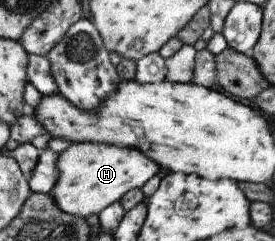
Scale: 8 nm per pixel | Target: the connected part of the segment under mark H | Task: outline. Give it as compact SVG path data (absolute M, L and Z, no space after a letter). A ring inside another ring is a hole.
M70 143L57 154L55 181L47 194L59 211L84 219L88 214L97 215L103 208L118 201L125 192L141 188L151 176L160 173L157 164L135 149L106 143Z

